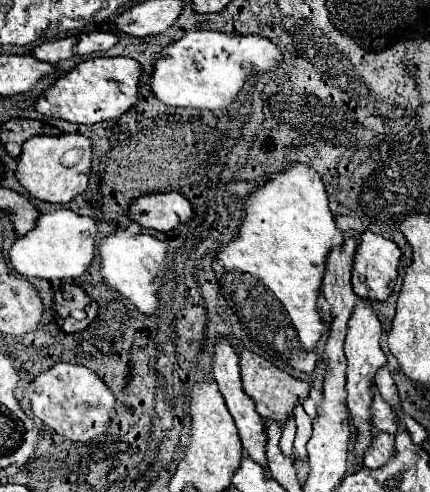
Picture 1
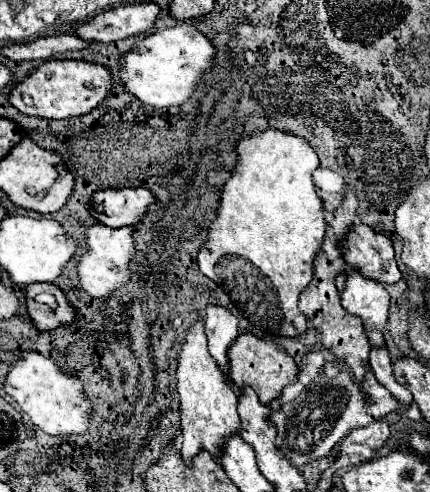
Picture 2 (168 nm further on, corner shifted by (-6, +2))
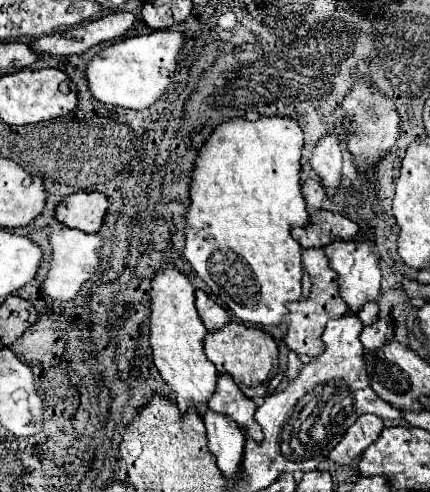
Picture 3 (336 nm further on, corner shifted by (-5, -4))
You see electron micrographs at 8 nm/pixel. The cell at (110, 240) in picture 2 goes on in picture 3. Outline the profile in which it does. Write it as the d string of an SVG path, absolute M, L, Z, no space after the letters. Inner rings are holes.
M57 230L51 234L49 242L51 242L51 270L45 278L43 292L57 300L75 300L83 284L93 274L99 272L101 264L99 250L103 248L105 238L101 234L85 234L79 230Z

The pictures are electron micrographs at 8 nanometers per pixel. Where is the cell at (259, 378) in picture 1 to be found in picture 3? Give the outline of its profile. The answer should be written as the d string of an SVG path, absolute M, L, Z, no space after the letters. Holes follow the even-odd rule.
M229 322L221 330L207 332L205 336L205 354L215 364L217 372L231 374L231 378L239 384L245 396L249 398L265 398L269 390L271 374L279 370L279 348L275 340L261 330L247 328L241 322Z

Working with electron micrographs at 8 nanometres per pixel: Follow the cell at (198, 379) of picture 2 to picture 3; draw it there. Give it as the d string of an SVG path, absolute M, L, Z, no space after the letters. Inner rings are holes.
M165 266L151 282L151 334L149 342L153 346L153 360L163 380L175 394L175 402L181 414L195 408L201 416L207 410L207 402L217 388L217 368L209 362L203 350L203 338L207 328L203 326L195 308L195 288L191 282L173 266Z

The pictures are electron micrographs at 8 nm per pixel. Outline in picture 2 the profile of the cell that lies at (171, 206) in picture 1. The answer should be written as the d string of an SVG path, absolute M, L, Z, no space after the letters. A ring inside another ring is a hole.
M108 188L92 194L92 216L104 226L136 224L154 202L154 194L146 188Z

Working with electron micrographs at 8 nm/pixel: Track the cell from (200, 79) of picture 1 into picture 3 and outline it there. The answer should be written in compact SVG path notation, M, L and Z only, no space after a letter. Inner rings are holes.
M153 30L145 36L127 38L105 50L101 50L87 64L87 80L93 98L103 104L123 106L131 110L145 110L159 102L159 98L171 88L173 74L179 66L179 54L185 48L185 36L175 30Z

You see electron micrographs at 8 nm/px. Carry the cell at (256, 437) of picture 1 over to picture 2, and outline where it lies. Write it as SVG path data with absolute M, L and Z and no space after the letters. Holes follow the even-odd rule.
M208 306L206 308L206 334L208 334L208 350L212 358L224 368L228 374L228 344L238 336L238 320L232 316L230 310L222 306Z

